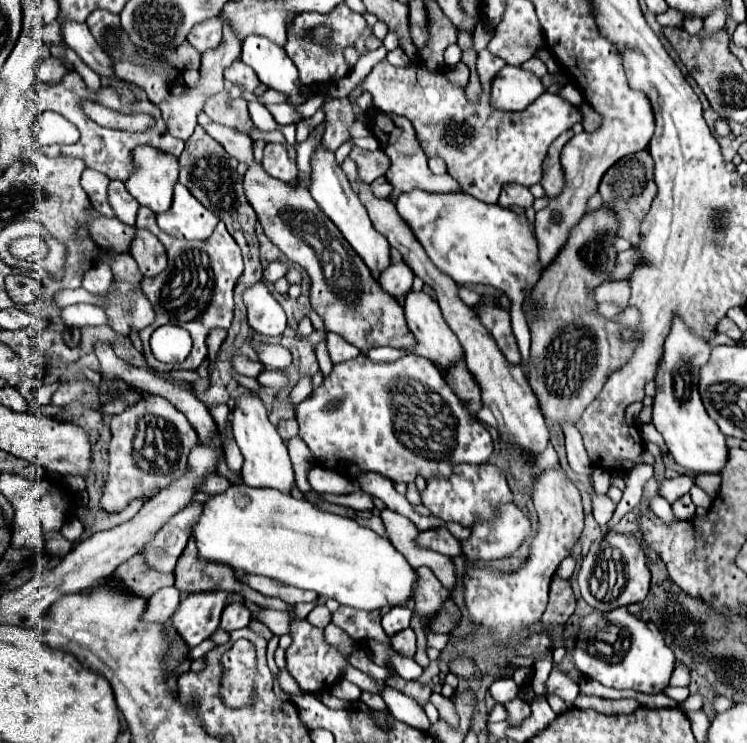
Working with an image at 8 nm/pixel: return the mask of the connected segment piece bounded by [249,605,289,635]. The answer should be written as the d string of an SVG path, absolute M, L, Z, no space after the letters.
M249 605L249 609L251 609L251 613L253 613L259 621L263 621L273 633L275 633L275 631L277 631L279 635L287 633L287 629L289 629L289 615L287 615L287 613L263 609L263 607L259 607L259 605Z

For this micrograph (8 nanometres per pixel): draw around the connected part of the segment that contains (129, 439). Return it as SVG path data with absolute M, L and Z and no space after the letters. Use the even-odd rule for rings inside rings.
M147 395L147 397L143 397L143 401L129 405L123 413L113 415L111 417L111 443L109 443L109 475L107 475L107 481L103 487L101 507L107 513L119 513L135 499L149 501L151 497L155 497L155 493L167 489L167 485L171 485L171 481L177 481L179 477L183 477L183 473L187 473L187 457L195 445L199 445L197 431L193 429L189 419L163 397ZM147 447L153 447L151 457L147 453L143 453L143 449L147 449ZM155 447L165 447L163 455L159 455L159 451L155 453Z

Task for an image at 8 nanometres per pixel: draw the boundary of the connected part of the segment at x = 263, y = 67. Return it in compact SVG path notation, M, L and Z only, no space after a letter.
M251 35L243 41L241 61L255 69L261 83L287 93L291 105L299 105L305 101L295 63L287 57L283 47L267 41L267 37Z

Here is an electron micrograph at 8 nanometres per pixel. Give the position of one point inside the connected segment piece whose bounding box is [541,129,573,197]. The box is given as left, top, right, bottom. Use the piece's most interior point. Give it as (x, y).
(552, 181)

